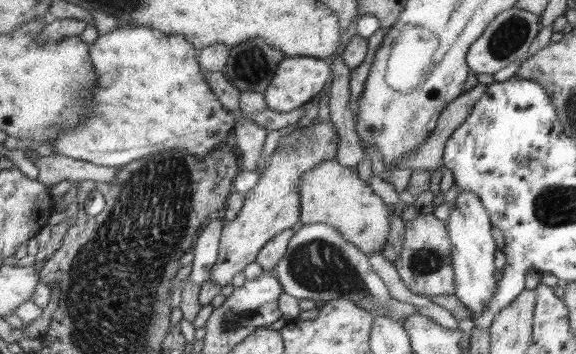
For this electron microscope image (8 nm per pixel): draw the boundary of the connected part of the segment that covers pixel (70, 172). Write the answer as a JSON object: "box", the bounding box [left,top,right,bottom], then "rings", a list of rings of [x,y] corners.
{"box":[32,156,117,188],"rings":[[[37,156],[37,159],[32,162],[39,170],[39,182],[47,184],[49,188],[63,180],[79,183],[82,180],[111,182],[117,177],[115,167],[96,166],[91,162],[74,160],[67,156]]]}

